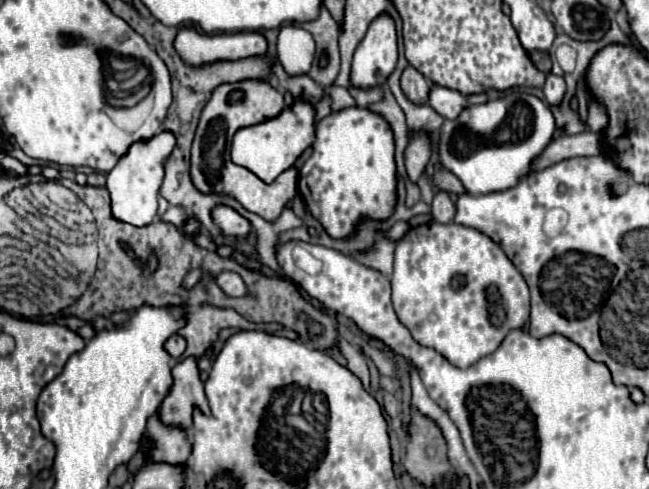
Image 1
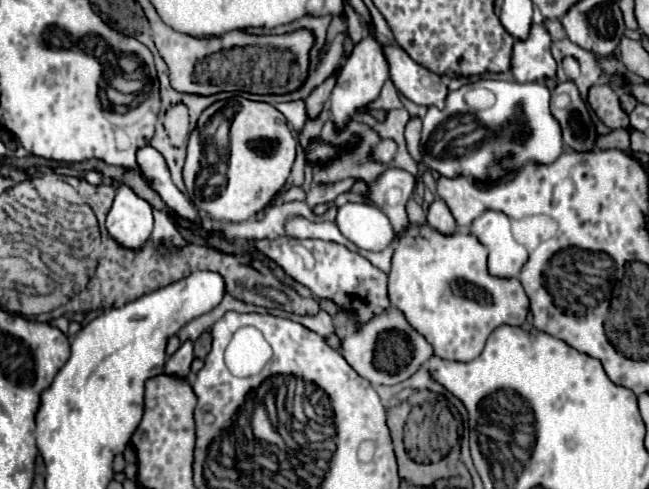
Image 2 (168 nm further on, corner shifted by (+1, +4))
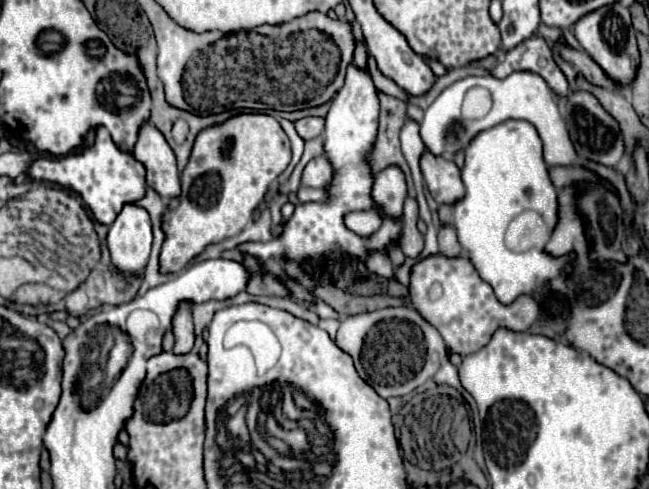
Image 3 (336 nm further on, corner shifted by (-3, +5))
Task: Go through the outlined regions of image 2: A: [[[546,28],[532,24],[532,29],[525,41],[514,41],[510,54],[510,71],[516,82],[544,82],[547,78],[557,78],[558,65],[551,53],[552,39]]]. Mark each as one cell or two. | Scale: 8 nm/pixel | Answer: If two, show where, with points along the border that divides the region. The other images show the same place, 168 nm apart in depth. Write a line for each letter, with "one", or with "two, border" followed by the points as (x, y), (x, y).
A: one

